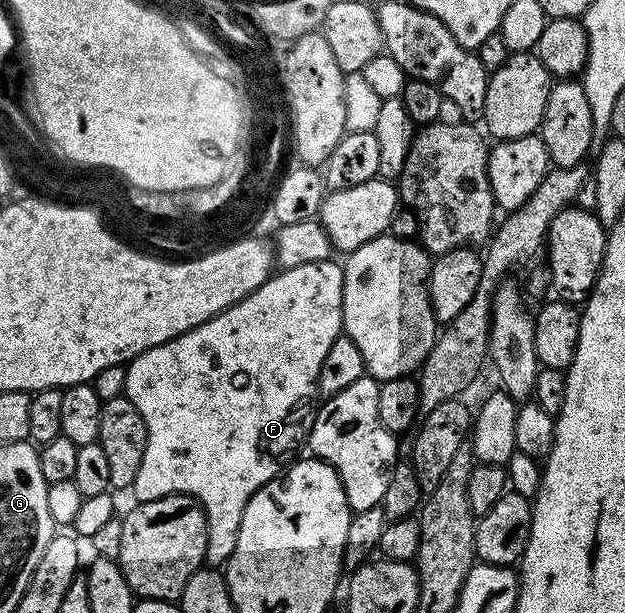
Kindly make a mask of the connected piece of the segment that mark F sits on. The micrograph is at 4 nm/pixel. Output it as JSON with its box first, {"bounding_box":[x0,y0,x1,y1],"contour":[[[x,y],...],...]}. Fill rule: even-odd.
{"bounding_box":[124,261,343,568],"contour":[[[337,261],[317,262],[316,264],[300,264],[300,268],[282,270],[267,278],[266,283],[256,288],[244,300],[227,310],[221,310],[215,318],[209,318],[204,324],[194,326],[188,332],[176,336],[159,346],[148,348],[142,354],[136,355],[126,366],[126,392],[124,397],[136,404],[140,416],[144,416],[144,424],[148,428],[148,448],[144,448],[144,460],[140,464],[140,472],[132,487],[132,494],[138,502],[147,502],[163,498],[169,494],[190,494],[206,513],[208,524],[208,544],[206,545],[206,562],[211,567],[218,568],[229,562],[236,548],[236,540],[240,536],[240,520],[244,520],[244,508],[248,508],[248,500],[264,484],[279,477],[291,462],[295,461],[298,449],[307,445],[310,429],[316,413],[316,398],[318,394],[318,377],[320,363],[332,348],[332,340],[343,333],[342,329],[342,271],[343,267]]]}

